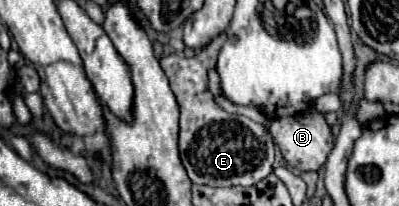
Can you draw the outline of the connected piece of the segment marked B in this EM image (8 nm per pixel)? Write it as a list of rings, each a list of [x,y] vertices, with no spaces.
[[[313,107],[305,113],[299,113],[297,117],[289,119],[273,119],[269,125],[269,133],[273,141],[279,145],[283,159],[293,165],[297,171],[319,171],[323,163],[327,161],[329,151],[333,149],[333,139],[331,139],[331,129],[327,127],[325,117],[315,111]]]

